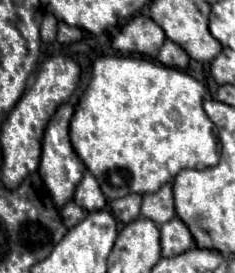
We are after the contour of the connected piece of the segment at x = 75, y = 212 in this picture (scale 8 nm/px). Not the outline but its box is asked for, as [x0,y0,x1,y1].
[61,202,85,228]

